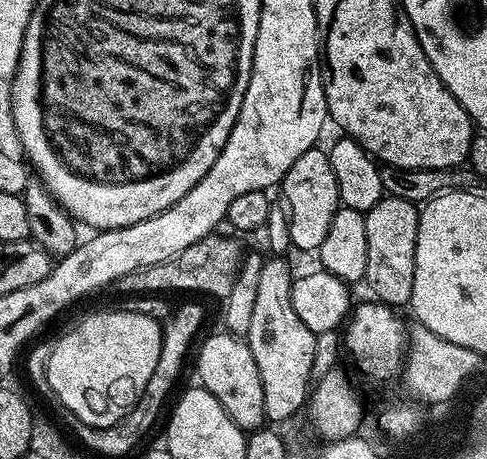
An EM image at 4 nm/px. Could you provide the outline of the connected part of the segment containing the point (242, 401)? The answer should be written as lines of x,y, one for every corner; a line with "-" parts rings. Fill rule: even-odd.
225,330
214,332
206,341
204,340
196,348
196,356
198,352
197,383
217,398
220,406
224,406
228,418
232,418
232,422
236,422
238,428
255,430
263,427
268,420
264,404
264,384
247,341

